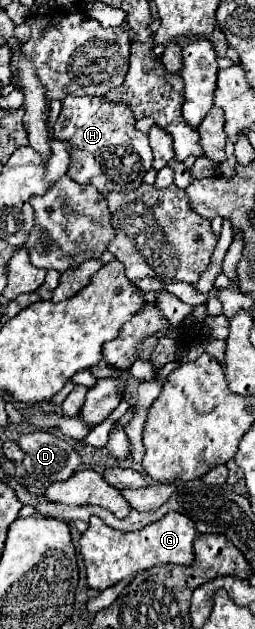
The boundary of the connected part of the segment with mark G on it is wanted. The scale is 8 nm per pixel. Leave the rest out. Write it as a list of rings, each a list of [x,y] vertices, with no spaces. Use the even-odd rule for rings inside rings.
[[[169,512],[161,520],[137,532],[113,530],[101,518],[91,516],[89,528],[79,540],[83,562],[87,568],[87,584],[89,588],[97,588],[99,592],[103,592],[105,588],[111,588],[123,578],[127,578],[129,574],[135,574],[153,566],[163,566],[163,564],[189,566],[195,560],[195,554],[193,554],[195,536],[197,536],[197,530],[193,520],[179,512]]]

